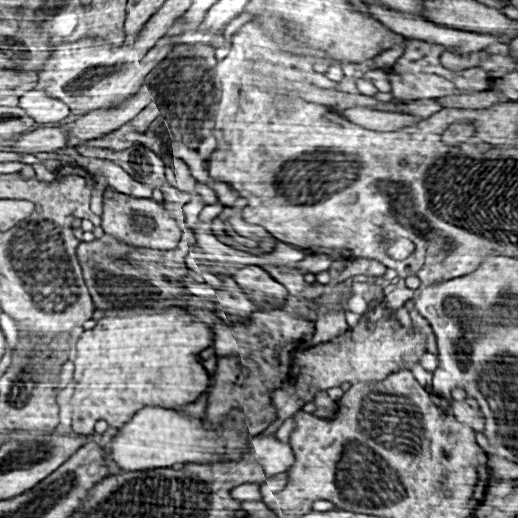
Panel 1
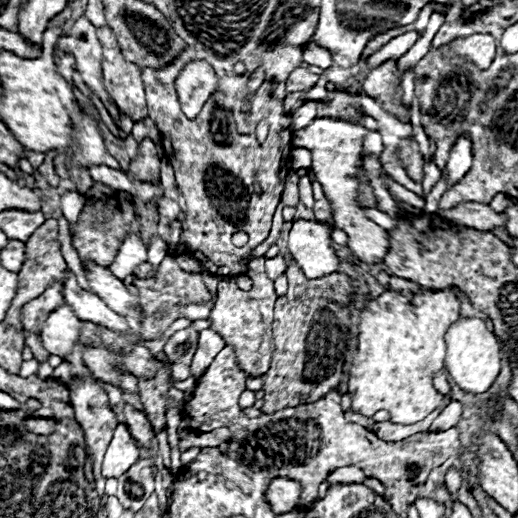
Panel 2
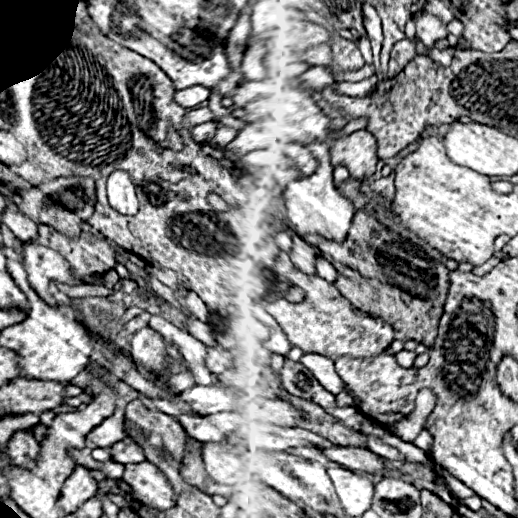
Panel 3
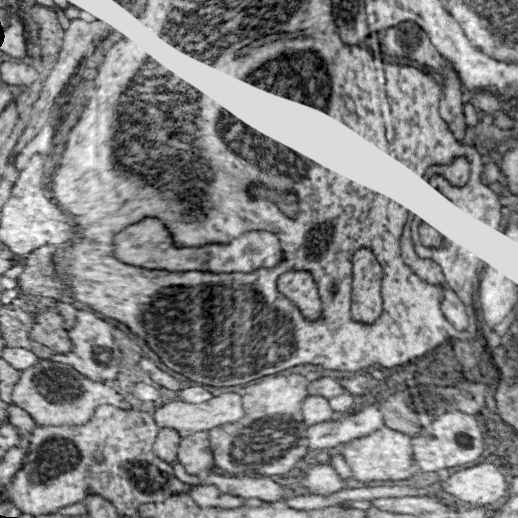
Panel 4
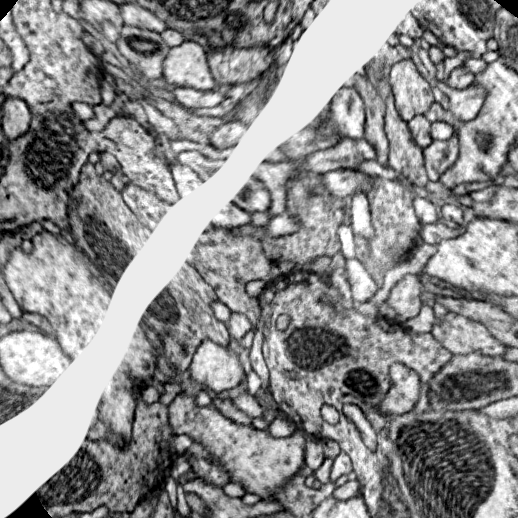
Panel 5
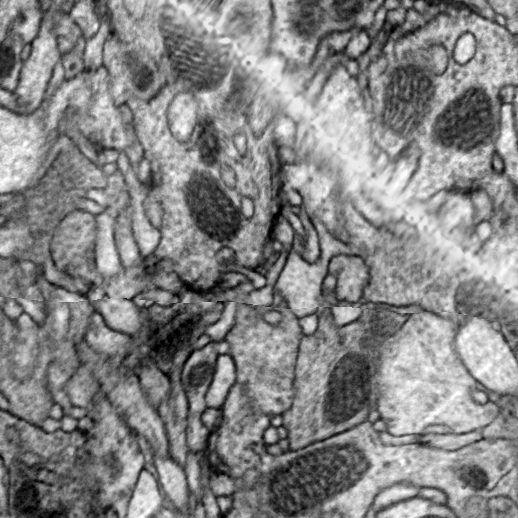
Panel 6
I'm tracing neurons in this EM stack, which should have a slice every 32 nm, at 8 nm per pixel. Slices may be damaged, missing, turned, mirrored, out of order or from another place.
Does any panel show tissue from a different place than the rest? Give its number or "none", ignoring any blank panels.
4

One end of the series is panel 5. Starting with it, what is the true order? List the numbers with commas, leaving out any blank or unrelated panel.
5, 2, 3, 6, 1

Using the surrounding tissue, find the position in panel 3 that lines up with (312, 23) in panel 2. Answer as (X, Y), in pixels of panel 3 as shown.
(164, 83)

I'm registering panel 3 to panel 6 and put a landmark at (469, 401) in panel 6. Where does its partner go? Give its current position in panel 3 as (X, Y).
(500, 197)

